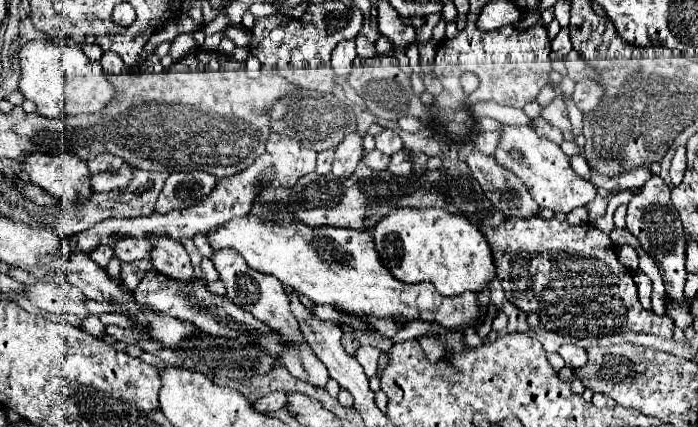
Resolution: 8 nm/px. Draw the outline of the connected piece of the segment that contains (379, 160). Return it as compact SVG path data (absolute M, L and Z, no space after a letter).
M373 150L373 152L369 152L369 154L363 156L363 162L365 162L365 166L369 166L371 170L387 170L387 166L389 166L389 156L381 154L379 150Z

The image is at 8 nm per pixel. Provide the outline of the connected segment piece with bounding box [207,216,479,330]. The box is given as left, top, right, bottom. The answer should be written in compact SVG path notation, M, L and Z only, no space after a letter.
M245 216L223 222L215 232L207 234L207 242L213 250L233 248L251 270L279 278L285 286L305 294L315 304L339 304L345 310L375 314L377 318L403 314L409 322L435 322L451 330L469 328L479 318L475 304L477 294L473 292L465 292L457 298L445 298L437 294L429 282L403 284L395 280L381 264L371 234L363 230L333 226L309 228L301 222L279 222Z

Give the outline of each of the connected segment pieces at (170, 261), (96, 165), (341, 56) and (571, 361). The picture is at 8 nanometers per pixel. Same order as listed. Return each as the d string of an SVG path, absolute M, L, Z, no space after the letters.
M159 236L159 238L151 238L151 244L153 244L151 262L159 274L165 274L167 278L183 284L197 280L189 254L181 242L173 242L171 238Z
M97 154L93 160L87 162L91 174L101 174L101 172L119 170L121 164L123 164L123 160L121 160L119 156L113 156L113 154Z
M341 40L335 46L333 58L331 58L331 64L333 64L335 74L347 76L349 70L351 70L351 66L353 66L355 56L357 56L357 52L355 52L355 40Z
M561 346L559 356L565 360L567 366L573 366L573 368L581 368L587 362L587 352L577 346Z

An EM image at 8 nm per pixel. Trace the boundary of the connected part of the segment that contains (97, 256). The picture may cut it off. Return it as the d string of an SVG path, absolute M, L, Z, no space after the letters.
M101 246L101 248L97 248L97 250L91 254L91 258L93 258L93 262L99 262L101 268L107 268L109 260L113 258L113 248L109 248L109 246Z

